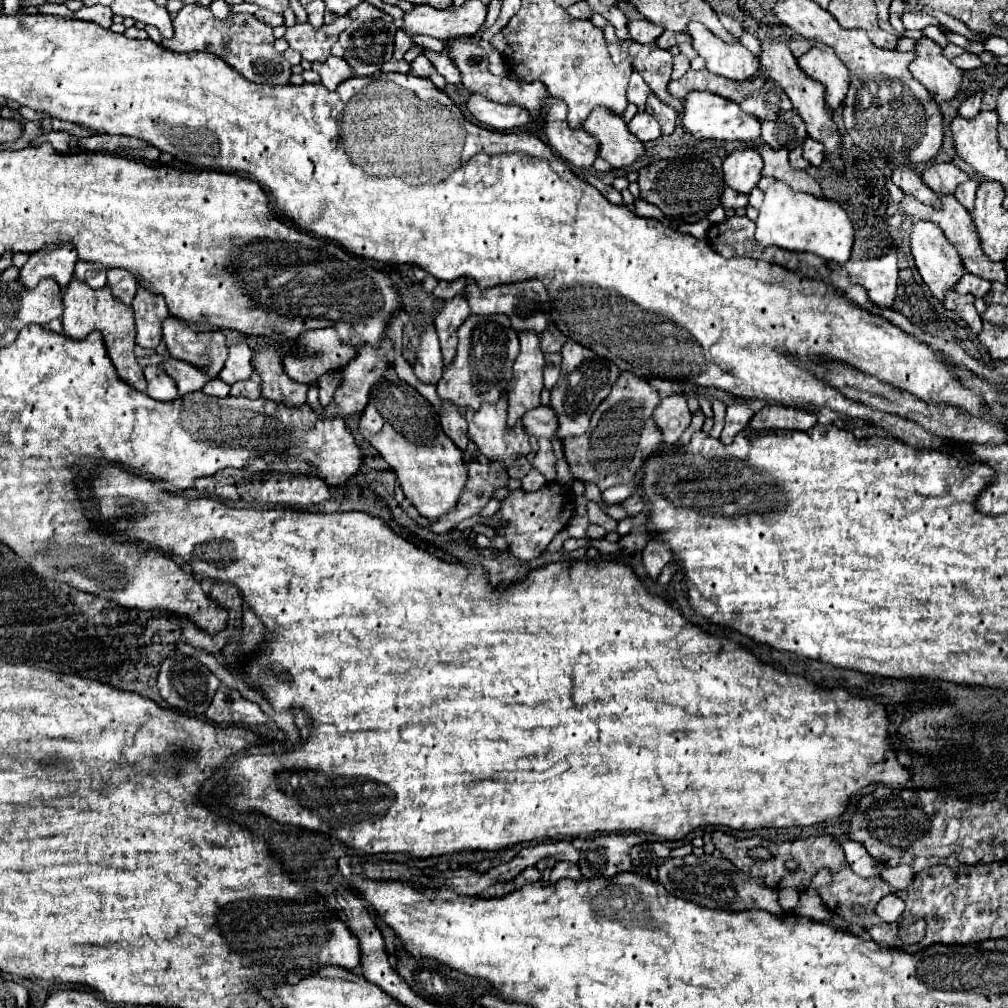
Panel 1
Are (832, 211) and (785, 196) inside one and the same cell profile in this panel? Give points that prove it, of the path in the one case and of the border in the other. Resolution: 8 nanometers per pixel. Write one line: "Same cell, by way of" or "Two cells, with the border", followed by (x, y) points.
Same cell, by way of (822, 221)

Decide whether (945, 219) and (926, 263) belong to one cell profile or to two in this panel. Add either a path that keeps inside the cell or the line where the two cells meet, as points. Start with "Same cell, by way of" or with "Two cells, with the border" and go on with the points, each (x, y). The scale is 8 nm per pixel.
Two cells, with the border (915, 221), (927, 220), (935, 223), (945, 234), (949, 243), (957, 249), (966, 272)

